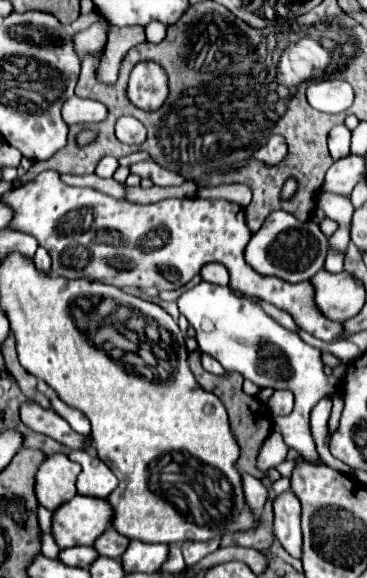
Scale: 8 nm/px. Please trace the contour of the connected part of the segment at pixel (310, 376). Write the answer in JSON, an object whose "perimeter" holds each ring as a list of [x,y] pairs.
{"perimeter":[[[201,282],[187,290],[177,300],[179,312],[189,320],[197,332],[197,344],[203,352],[211,354],[225,370],[235,370],[249,378],[253,384],[277,384],[287,388],[295,396],[295,408],[289,416],[279,416],[271,420],[275,432],[279,432],[285,444],[297,450],[305,460],[319,460],[317,446],[311,434],[309,412],[327,394],[335,392],[335,378],[325,376],[321,352],[305,344],[295,332],[279,326],[271,316],[267,316],[251,300],[239,298],[229,286],[215,286]]]}

